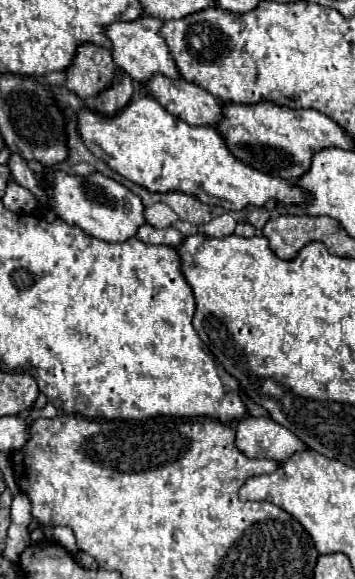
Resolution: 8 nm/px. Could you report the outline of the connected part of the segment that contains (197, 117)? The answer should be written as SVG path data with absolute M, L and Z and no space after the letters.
M154 75L144 81L144 89L174 117L180 117L188 125L216 127L222 119L222 103L208 91L184 79L168 79Z

